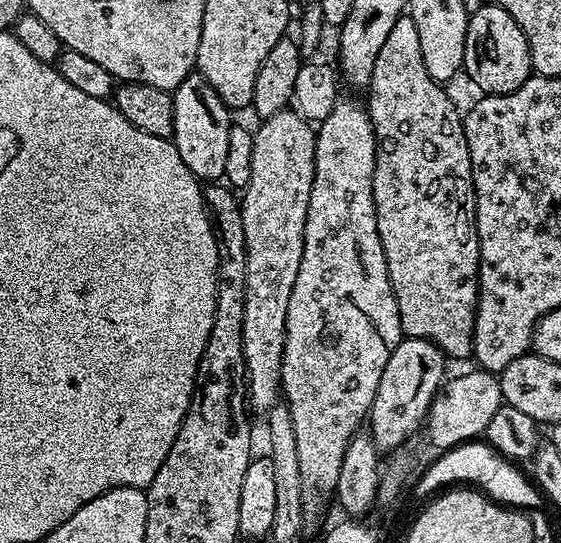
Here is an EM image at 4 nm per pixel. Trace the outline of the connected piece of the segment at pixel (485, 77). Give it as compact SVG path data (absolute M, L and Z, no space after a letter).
M484 2L477 12L469 15L463 71L466 76L468 72L469 78L481 88L481 93L490 96L510 94L533 75L526 34L522 34L522 26L518 26L518 22L514 22L514 18L510 18L510 14L502 10L502 6Z

